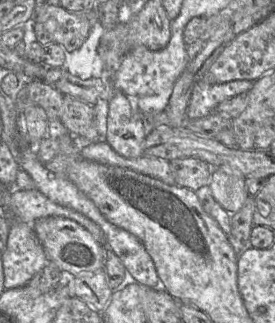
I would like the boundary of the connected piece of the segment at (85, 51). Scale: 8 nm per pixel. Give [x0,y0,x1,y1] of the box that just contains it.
[62,20,106,80]

